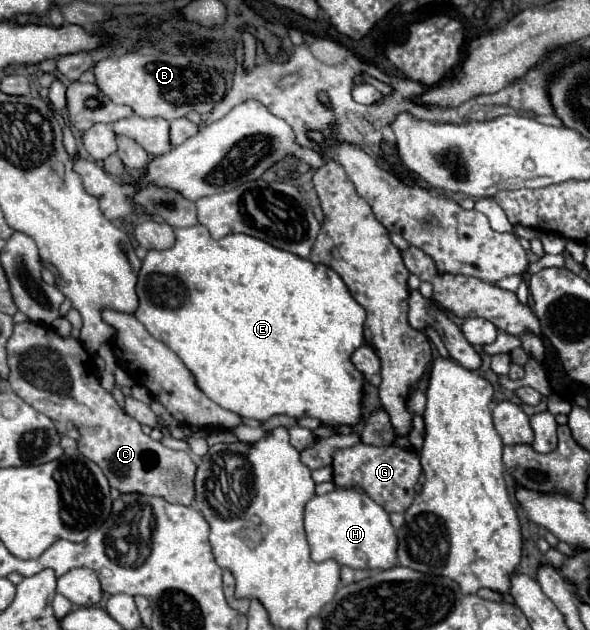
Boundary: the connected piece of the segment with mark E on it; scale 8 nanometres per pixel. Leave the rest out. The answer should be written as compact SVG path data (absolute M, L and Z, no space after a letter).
M193 225L185 229L175 229L177 241L171 249L165 251L149 251L143 259L143 267L139 271L137 281L137 295L139 295L139 309L135 311L135 317L145 325L145 329L159 341L163 341L173 353L179 355L179 359L187 365L187 369L195 375L195 381L199 389L217 405L223 409L229 409L237 413L239 417L267 421L273 415L289 415L289 417L317 417L323 427L335 427L335 425L357 425L361 421L361 401L363 401L363 373L355 369L351 363L351 355L355 349L359 349L365 343L363 337L363 323L365 323L365 309L351 297L349 289L345 287L343 279L327 265L315 265L309 259L297 257L289 251L277 249L261 239L243 235L243 233L231 233L219 241L209 237L209 231L203 225Z

